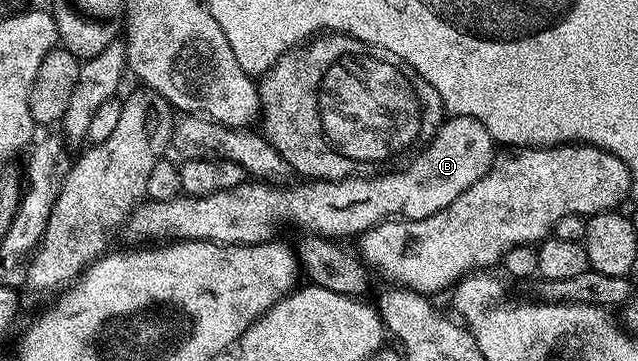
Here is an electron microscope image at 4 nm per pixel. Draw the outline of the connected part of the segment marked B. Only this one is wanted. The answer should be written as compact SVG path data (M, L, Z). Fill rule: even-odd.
M449 115L442 122L431 142L424 144L421 156L406 171L393 169L390 175L378 173L372 177L350 177L348 179L319 179L316 181L297 181L294 187L274 185L269 181L246 181L235 189L220 191L207 197L194 199L192 195L180 194L177 198L165 201L145 201L133 208L123 231L133 239L145 241L184 241L186 239L205 239L208 243L263 243L274 238L277 227L290 223L293 227L303 228L306 232L316 233L334 241L345 241L348 235L360 237L377 223L390 217L403 219L422 219L447 209L459 193L467 193L475 181L489 172L495 158L495 144L491 133L475 117Z

